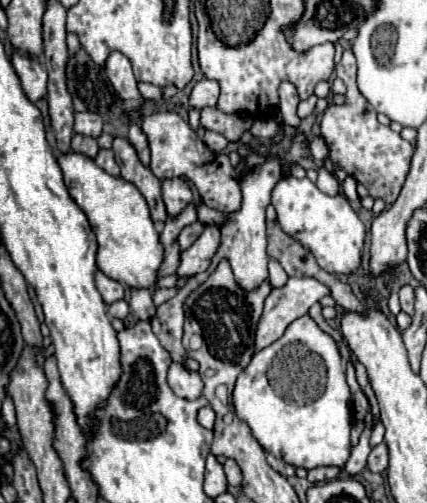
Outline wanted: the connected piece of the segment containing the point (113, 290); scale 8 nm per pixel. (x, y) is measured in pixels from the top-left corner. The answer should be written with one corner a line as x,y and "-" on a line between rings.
96,272
96,288
102,294
102,298
104,298
106,304
112,304
112,302
124,298
122,284
116,282
116,280
112,280
112,278
108,278
108,276
104,276
102,272

